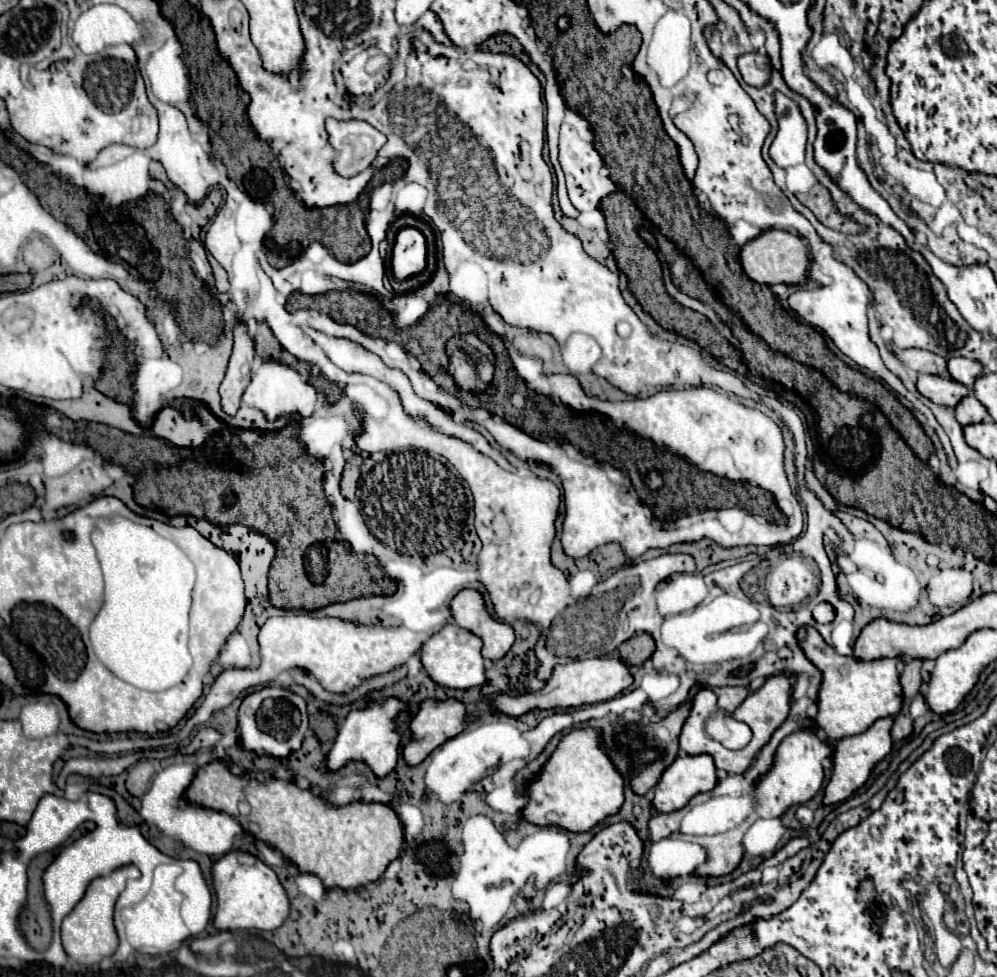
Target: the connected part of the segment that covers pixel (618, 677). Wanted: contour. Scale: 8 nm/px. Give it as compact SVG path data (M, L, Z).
M617 654L613 658L591 658L591 660L573 660L569 664L553 668L549 680L545 686L537 692L525 692L525 694L499 694L491 700L493 710L499 710L505 716L517 718L527 714L529 710L553 710L553 708L577 708L583 704L597 704L615 698L621 694L627 686L631 686L633 676L627 670L627 664L623 664Z

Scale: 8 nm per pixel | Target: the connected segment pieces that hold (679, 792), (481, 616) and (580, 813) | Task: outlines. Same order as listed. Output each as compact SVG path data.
M709 754L677 758L665 768L653 788L651 806L657 812L675 812L683 808L695 794L709 792L717 784L713 758Z
M461 590L451 600L451 616L455 624L473 632L483 640L483 658L499 660L503 658L515 642L513 628L501 620L495 620L485 610L483 598L477 590Z
M577 728L561 738L539 776L527 782L527 804L521 816L535 826L557 826L579 834L615 814L621 804L623 778L601 748L599 734L591 728Z

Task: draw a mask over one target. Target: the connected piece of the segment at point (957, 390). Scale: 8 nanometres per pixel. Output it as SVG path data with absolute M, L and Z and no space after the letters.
M917 374L917 390L935 404L943 404L953 408L963 396L971 394L963 384L957 384L951 378L933 376L933 374Z

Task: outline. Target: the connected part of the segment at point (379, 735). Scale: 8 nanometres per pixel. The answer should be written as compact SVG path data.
M387 698L383 702L373 702L365 710L353 710L345 718L335 744L331 752L327 754L327 770L337 772L347 762L363 762L367 764L377 778L385 778L397 764L399 758L399 734L395 732L395 718L401 710L409 710L407 704L403 704L397 698Z

